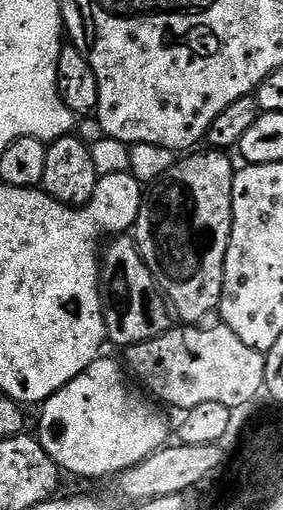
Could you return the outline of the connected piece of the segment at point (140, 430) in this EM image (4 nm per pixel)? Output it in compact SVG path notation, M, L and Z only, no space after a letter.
M99 356L83 373L76 375L76 379L56 391L41 406L42 422L36 432L37 440L42 442L44 451L48 451L59 470L66 472L67 469L78 477L110 477L113 473L121 475L156 451L165 449L172 441L172 425L170 429L169 419L161 413L163 410L131 380L121 360L113 361L106 356Z

